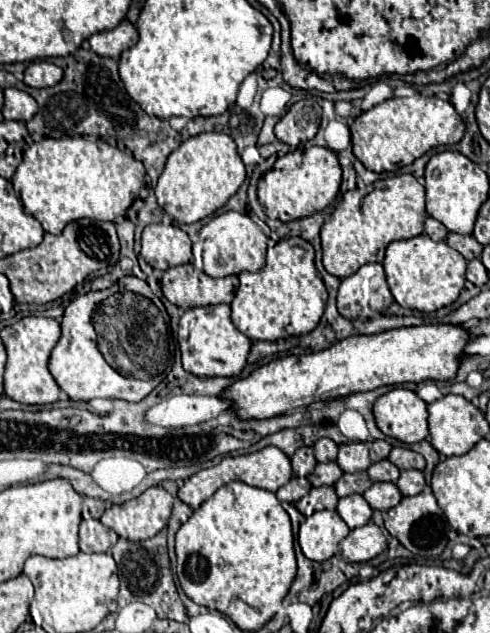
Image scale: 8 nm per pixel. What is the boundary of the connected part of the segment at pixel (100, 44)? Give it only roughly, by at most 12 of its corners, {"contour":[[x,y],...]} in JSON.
{"contour":[[127,19],[115,29],[89,37],[91,51],[119,57],[137,43],[137,29]]}

